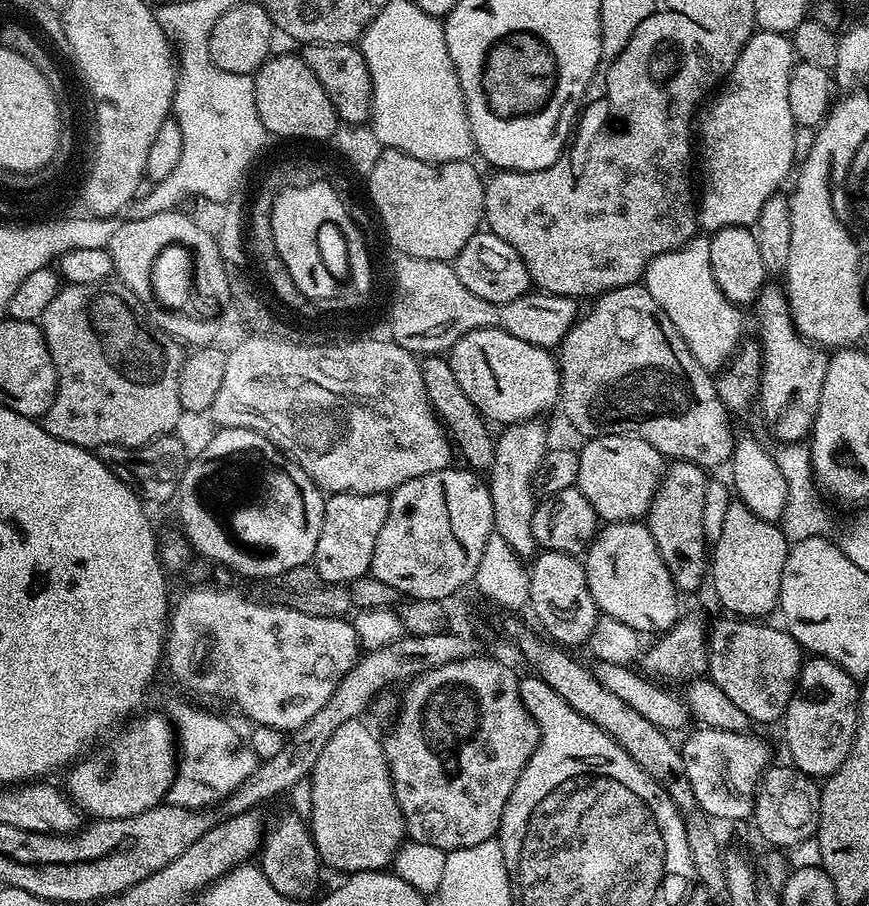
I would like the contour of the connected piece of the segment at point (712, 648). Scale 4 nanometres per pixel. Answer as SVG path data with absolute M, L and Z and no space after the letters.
M724 618L710 628L708 637L707 679L726 694L743 713L757 725L783 721L784 711L790 698L796 693L796 683L800 680L800 670L806 659L800 644L783 627L771 628L768 622L753 622L748 618Z

